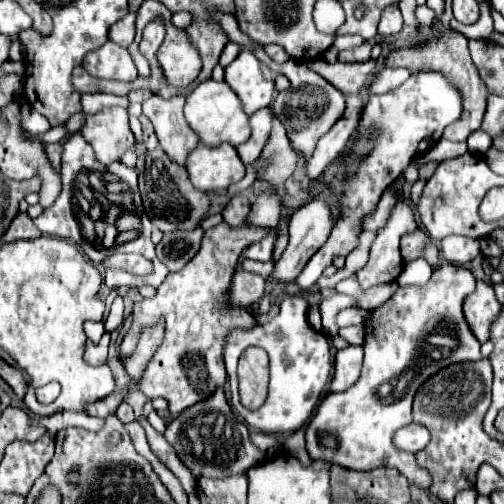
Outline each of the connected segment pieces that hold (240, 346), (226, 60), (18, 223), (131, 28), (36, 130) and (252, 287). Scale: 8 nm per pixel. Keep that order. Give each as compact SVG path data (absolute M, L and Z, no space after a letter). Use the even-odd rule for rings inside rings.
M285 296L279 304L279 314L267 324L257 324L253 328L235 328L227 334L225 342L225 366L231 384L231 402L237 414L255 432L265 434L285 434L301 428L313 414L319 396L331 376L331 352L329 340L323 332L317 332L307 322L307 300L303 296ZM247 346L259 346L269 354L269 396L265 404L249 412L241 406L237 394L237 362Z
M227 44L225 48L223 48L223 52L221 52L221 58L219 58L219 64L225 68L225 66L229 66L235 58L237 58L237 54L239 54L239 46L237 44Z
M17 214L15 220L11 222L11 228L3 234L1 244L7 242L15 242L15 240L31 240L31 238L39 238L41 232L33 226L31 218L27 214Z
M127 12L127 16L123 16L123 20L117 20L111 28L109 28L109 38L115 40L119 46L127 48L133 42L135 36L135 12Z
M30 103L21 105L21 128L29 134L43 134L47 132L51 126L47 122L47 118L33 109Z
M238 267L233 275L231 290L229 290L229 302L251 306L259 302L261 296L263 296L263 278Z

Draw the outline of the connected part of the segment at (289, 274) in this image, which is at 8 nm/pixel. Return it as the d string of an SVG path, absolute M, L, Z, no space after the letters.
M315 198L307 206L301 206L289 220L289 246L283 252L283 256L275 260L275 270L271 276L281 282L295 280L305 268L305 264L309 262L309 258L327 242L327 236L331 234L333 224L335 224L335 216L327 198Z

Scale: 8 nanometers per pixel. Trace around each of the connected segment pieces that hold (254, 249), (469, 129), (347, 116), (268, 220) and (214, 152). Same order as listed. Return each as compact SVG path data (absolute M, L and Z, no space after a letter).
M269 234L267 238L263 238L263 240L247 246L247 248L241 252L241 258L251 258L251 260L267 262L267 260L271 260L273 244L275 244L275 234Z
M447 28L443 34L439 34L429 44L423 44L419 48L409 48L409 50L393 50L387 56L387 66L389 68L409 68L411 72L437 70L437 72L443 72L459 88L459 92L463 94L463 100L465 100L465 104L463 104L465 106L463 108L463 116L461 116L461 120L457 124L451 124L451 126L445 128L443 138L453 140L453 142L465 142L469 134L473 134L475 130L481 128L489 92L483 86L481 76L477 74L475 64L471 62L471 56L469 56L469 50L467 50L467 38L465 36L461 36L461 34L457 34L457 32L453 32L453 30Z
M347 96L347 110L345 114L335 122L335 126L317 142L315 152L305 162L305 176L309 180L317 180L321 172L327 168L327 164L335 162L341 152L345 150L347 142L353 138L357 120L359 120L359 108L361 108L361 96Z
M275 190L263 192L255 204L251 206L251 212L245 220L245 226L251 228L275 228L281 220L281 204L275 194Z
M199 144L187 158L187 172L195 188L203 192L217 192L239 182L245 176L245 166L231 144L215 148Z

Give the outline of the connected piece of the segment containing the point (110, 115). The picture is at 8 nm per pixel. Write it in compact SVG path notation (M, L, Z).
M117 106L93 116L87 114L81 136L93 146L97 160L103 164L121 160L121 156L135 144L135 136L129 128L127 110Z

